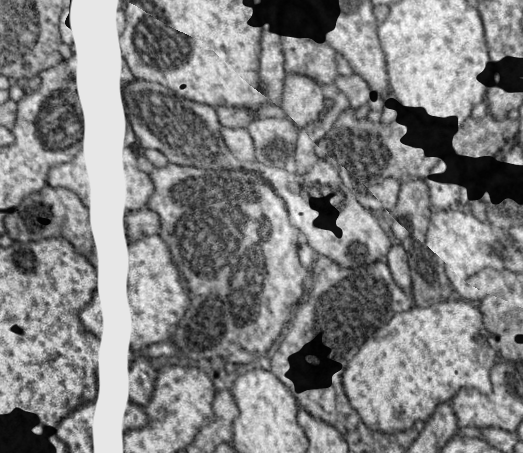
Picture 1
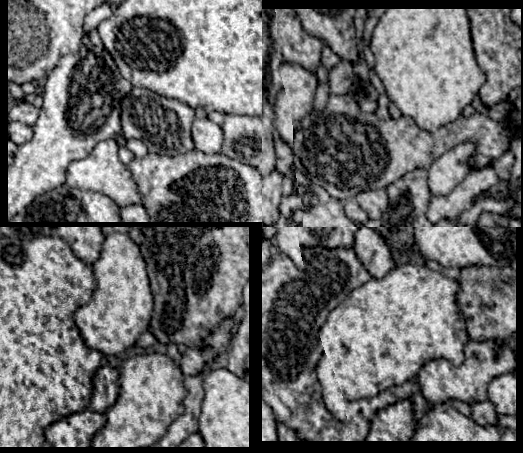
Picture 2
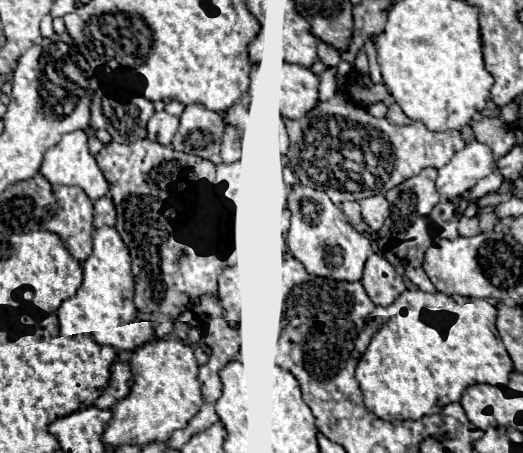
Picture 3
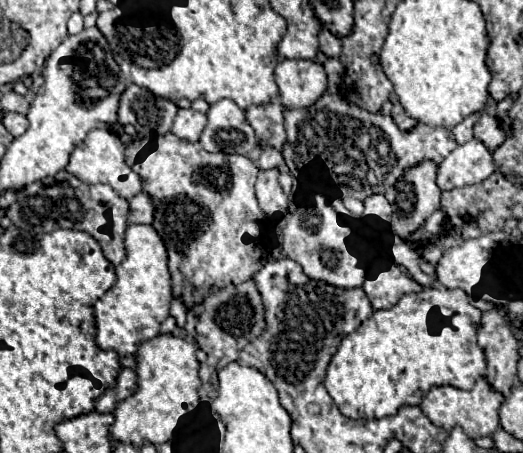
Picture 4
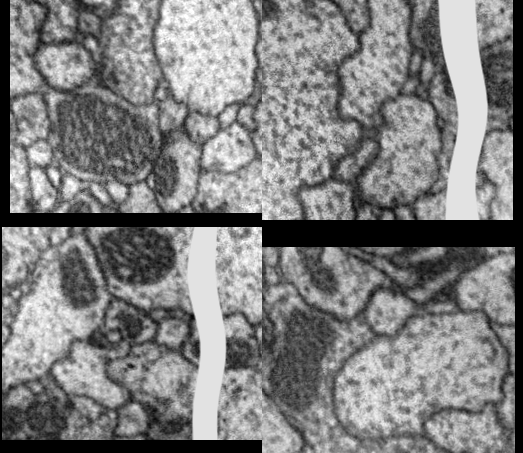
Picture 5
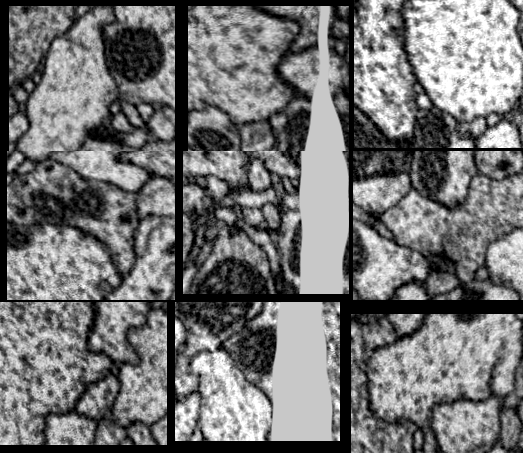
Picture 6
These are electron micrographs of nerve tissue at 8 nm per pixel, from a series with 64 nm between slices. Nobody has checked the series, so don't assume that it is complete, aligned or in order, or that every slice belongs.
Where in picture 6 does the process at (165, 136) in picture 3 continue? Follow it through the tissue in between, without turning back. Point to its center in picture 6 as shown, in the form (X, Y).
(162, 128)

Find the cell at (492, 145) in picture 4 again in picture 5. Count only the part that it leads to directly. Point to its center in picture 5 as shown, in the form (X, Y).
(246, 113)

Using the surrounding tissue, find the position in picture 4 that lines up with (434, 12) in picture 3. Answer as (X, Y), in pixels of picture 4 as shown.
(434, 11)

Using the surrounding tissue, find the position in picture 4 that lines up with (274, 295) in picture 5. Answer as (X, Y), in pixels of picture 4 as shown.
(276, 274)

